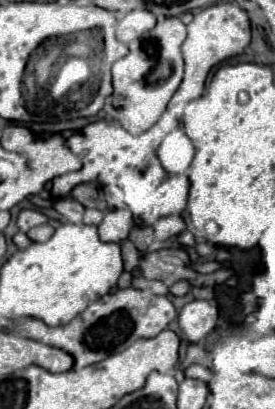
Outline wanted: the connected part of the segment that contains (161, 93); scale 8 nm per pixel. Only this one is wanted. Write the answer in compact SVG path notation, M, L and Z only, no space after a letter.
M166 18L142 38L128 44L130 52L114 62L112 86L114 92L108 102L110 118L118 120L130 134L140 134L154 126L166 110L170 98L178 90L184 72L184 60L180 46L186 38L186 26L180 18Z

